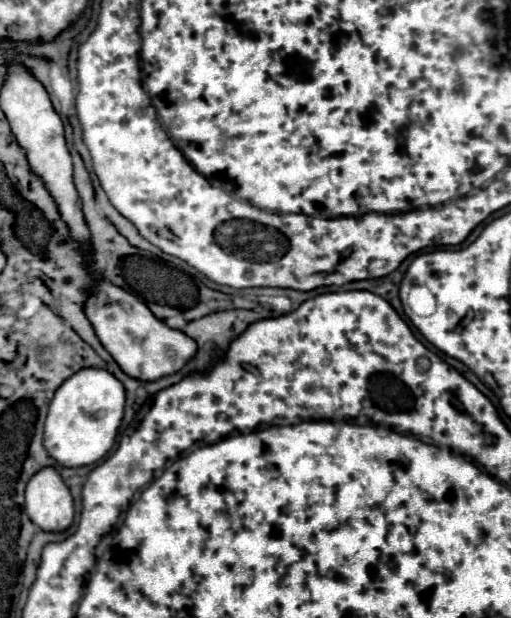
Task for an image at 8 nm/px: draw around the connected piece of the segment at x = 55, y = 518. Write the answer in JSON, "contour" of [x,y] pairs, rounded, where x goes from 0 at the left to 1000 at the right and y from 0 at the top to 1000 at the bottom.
{"contour":[[[80,757],[49,790],[49,825],[84,858],[123,861],[139,851],[147,822],[143,806],[108,757]]]}

